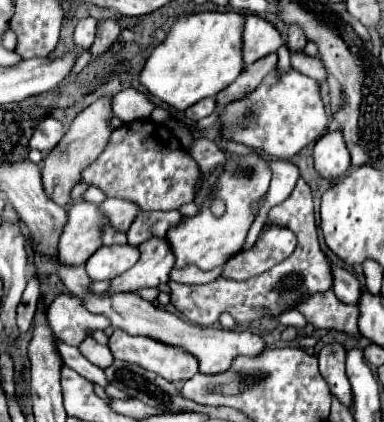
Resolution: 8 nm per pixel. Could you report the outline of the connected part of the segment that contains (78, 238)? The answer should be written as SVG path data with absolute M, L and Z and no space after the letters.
M75 203L57 243L57 259L65 265L83 265L101 247L101 227L107 221L93 203Z

